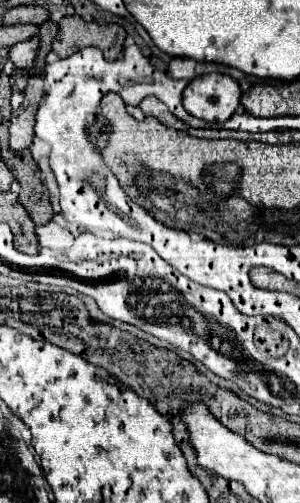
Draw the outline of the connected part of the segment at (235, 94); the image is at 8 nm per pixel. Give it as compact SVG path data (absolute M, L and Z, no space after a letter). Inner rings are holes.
M204 74L188 82L182 94L188 114L206 122L224 122L240 104L240 86L228 74Z

